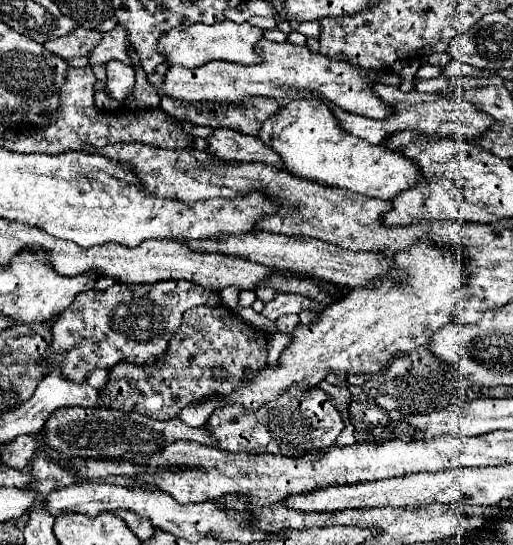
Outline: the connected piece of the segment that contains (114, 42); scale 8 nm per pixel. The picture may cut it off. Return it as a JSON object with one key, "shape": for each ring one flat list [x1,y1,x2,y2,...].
{"shape":[[117,26,115,30,109,30,107,34,103,34,99,46,95,46,87,58,89,58,89,64,95,64,95,66,105,66,109,60,121,60,121,62,129,62,127,58,127,48,129,40,127,40,127,34,125,34,125,28,123,26]]}

